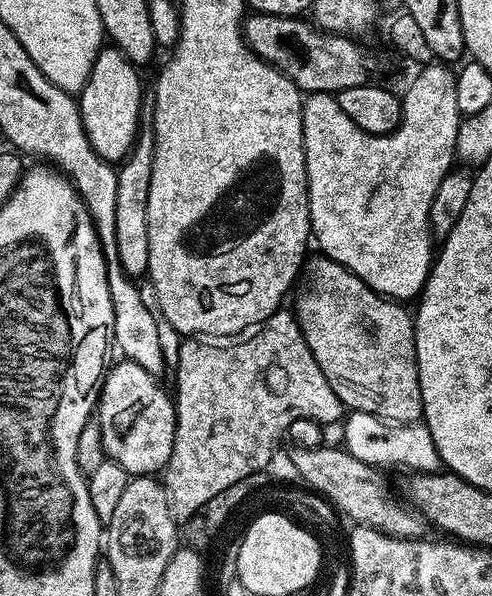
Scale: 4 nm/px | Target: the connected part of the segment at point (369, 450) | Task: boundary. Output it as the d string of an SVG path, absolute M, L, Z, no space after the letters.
M351 411L342 420L342 446L357 461L365 461L371 467L388 469L387 467L404 467L407 473L435 473L440 470L441 460L437 453L437 445L433 445L433 437L422 422L410 425L396 425L375 415Z

